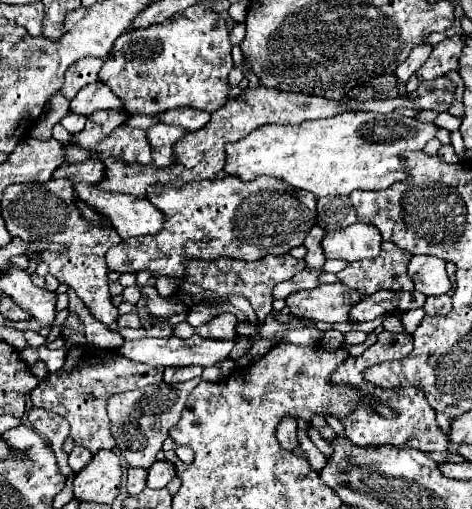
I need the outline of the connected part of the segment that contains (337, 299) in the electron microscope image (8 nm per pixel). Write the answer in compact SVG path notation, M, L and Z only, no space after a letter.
M321 284L313 290L293 292L285 298L289 310L297 318L309 318L313 322L347 322L349 308L361 300L361 292L345 288L345 284Z

